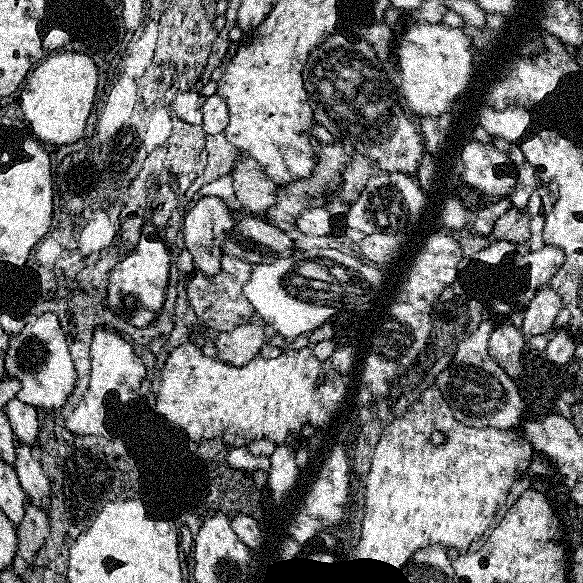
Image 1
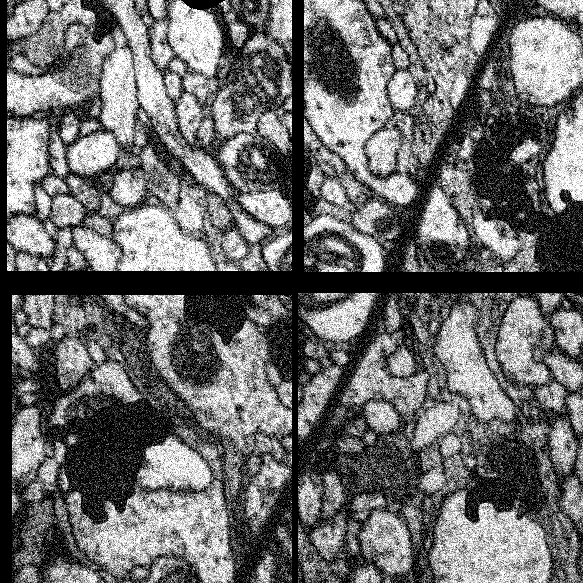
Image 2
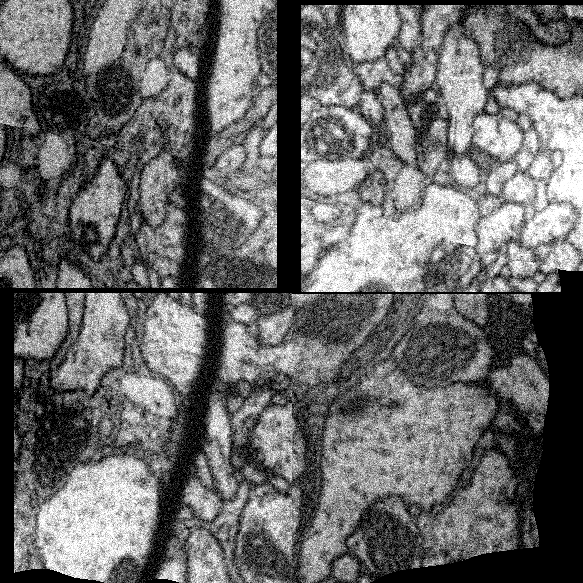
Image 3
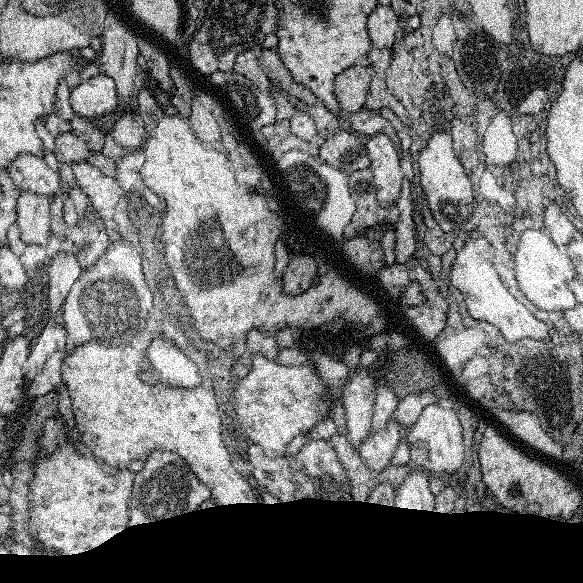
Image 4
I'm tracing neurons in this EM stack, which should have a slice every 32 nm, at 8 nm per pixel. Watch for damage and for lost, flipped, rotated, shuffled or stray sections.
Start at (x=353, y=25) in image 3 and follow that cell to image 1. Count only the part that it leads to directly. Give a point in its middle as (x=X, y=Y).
(x=433, y=57)

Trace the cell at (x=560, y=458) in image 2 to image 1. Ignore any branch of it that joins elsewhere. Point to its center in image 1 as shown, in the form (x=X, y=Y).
(x=33, y=480)

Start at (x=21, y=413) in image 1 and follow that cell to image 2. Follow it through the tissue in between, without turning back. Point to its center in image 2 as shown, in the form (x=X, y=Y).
(x=552, y=399)

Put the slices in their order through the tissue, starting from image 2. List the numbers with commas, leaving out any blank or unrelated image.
2, 4, 3, 1

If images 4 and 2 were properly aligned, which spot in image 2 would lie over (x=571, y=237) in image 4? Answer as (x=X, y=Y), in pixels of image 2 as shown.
(x=559, y=307)

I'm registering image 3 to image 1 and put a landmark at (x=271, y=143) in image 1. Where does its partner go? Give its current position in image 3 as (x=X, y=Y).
(x=222, y=93)

